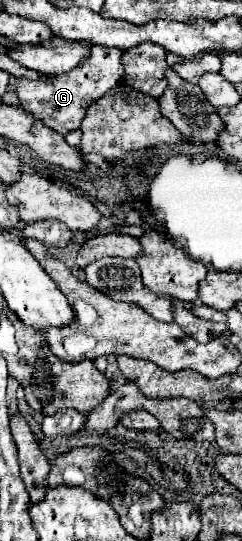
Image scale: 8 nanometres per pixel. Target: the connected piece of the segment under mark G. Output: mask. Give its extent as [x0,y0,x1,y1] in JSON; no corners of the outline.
[16,46,124,136]

